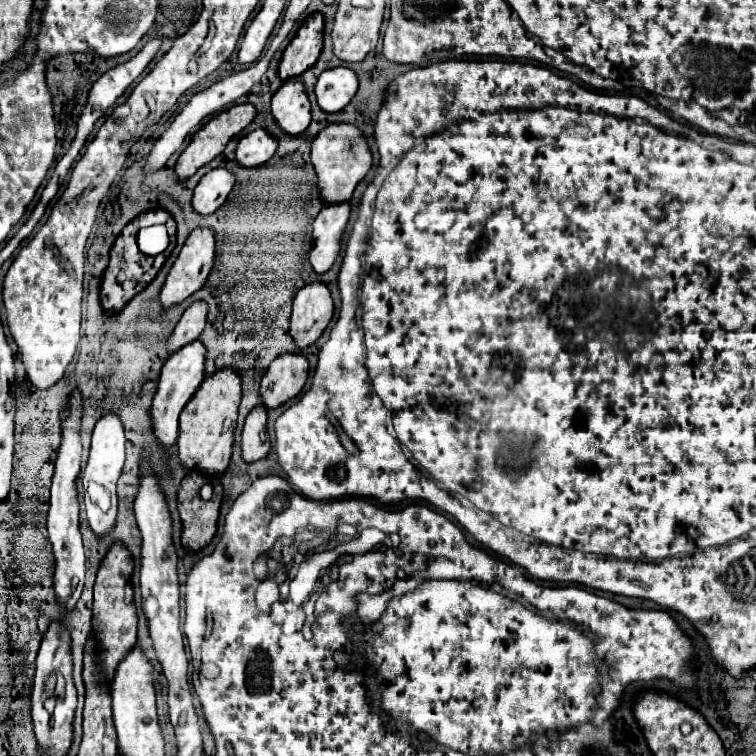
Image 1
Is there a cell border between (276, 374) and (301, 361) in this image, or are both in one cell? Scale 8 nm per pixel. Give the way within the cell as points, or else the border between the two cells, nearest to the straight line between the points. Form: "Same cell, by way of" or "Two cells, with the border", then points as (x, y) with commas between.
Same cell, by way of (287, 371)

